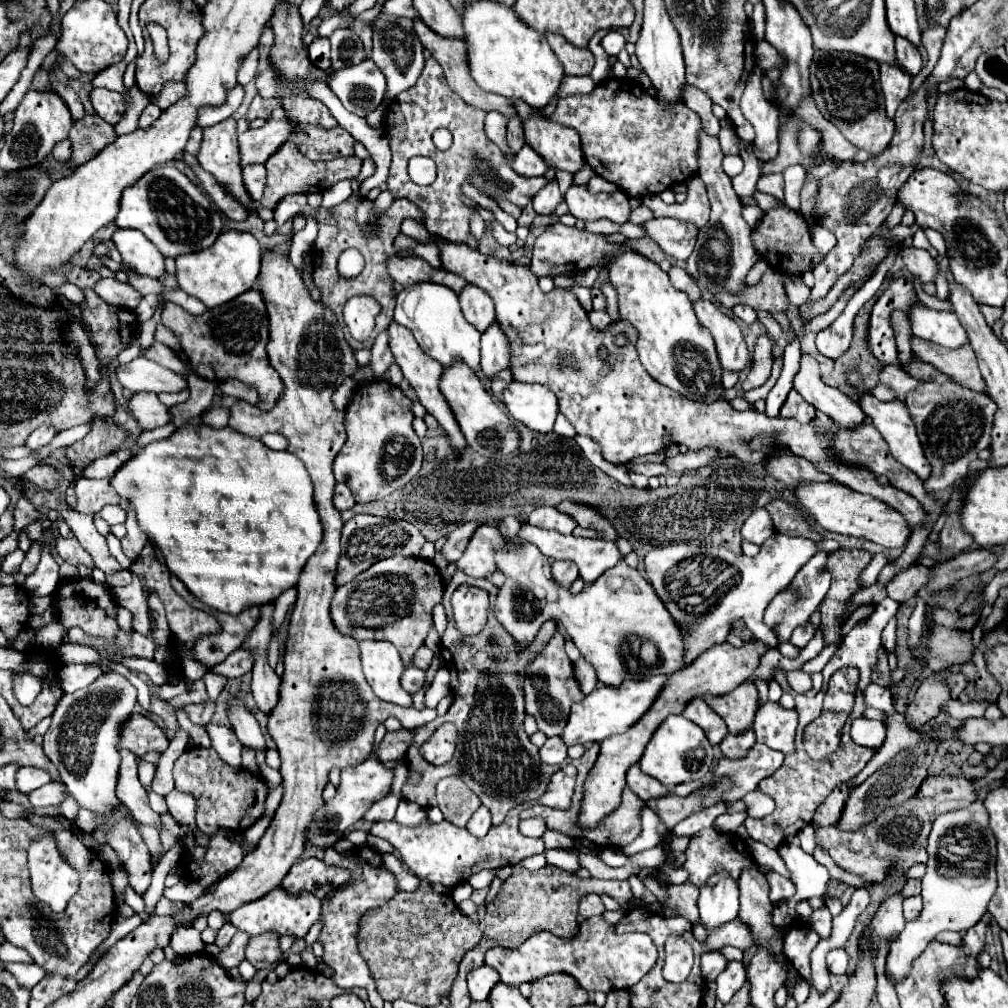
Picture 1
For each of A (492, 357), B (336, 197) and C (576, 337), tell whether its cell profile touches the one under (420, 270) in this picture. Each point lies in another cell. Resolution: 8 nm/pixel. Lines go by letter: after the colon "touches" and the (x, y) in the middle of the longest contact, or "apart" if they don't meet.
A: apart
B: apart
C: touches (456, 274)

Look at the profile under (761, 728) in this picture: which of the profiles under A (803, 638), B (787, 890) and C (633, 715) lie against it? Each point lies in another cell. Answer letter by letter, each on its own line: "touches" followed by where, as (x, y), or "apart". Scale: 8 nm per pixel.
A: apart
B: apart
C: apart

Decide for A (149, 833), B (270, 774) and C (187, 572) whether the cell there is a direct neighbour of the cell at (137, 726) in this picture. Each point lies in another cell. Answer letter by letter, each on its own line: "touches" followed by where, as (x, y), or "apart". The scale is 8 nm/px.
A: apart
B: apart
C: apart

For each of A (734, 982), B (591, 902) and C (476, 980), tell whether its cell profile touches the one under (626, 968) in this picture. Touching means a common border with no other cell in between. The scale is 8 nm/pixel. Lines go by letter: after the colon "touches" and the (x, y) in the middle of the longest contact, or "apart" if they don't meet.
A: apart
B: touches (594, 915)
C: touches (495, 969)

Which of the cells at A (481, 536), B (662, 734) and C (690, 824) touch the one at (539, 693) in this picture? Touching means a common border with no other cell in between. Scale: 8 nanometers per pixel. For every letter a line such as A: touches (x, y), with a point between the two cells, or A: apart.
A: apart
B: apart
C: apart

